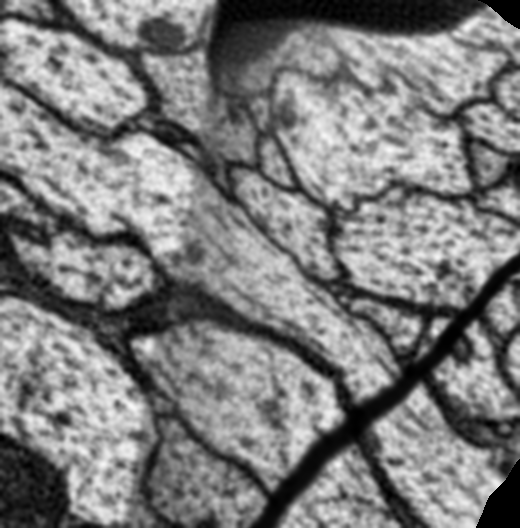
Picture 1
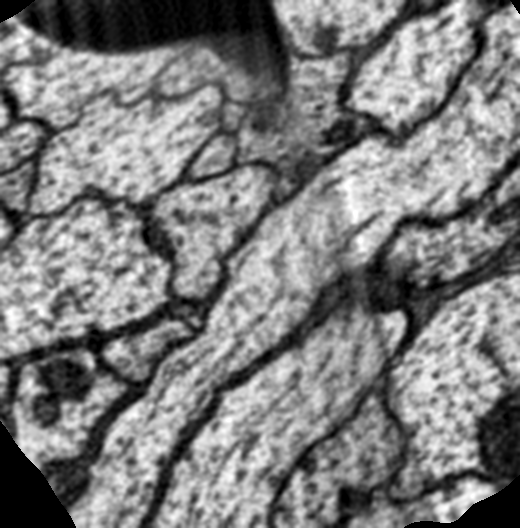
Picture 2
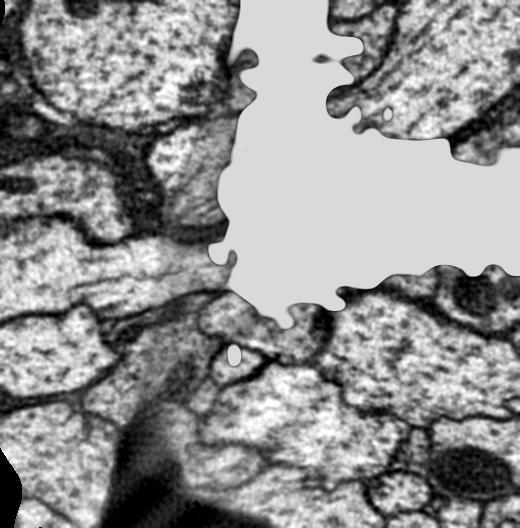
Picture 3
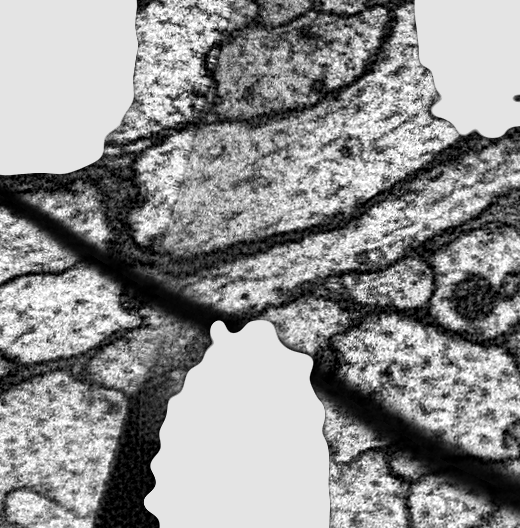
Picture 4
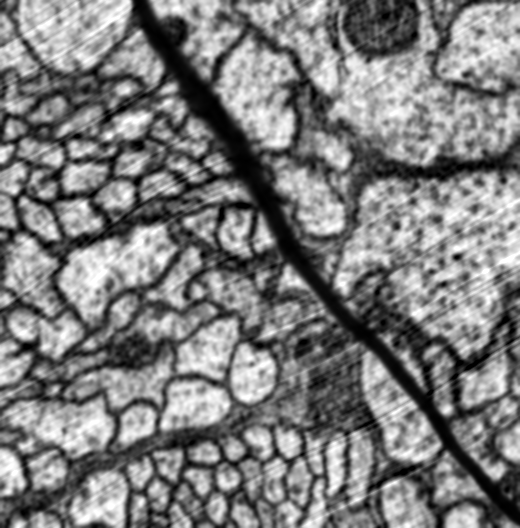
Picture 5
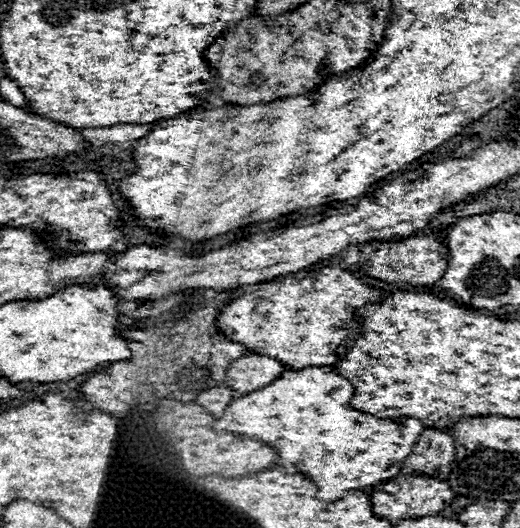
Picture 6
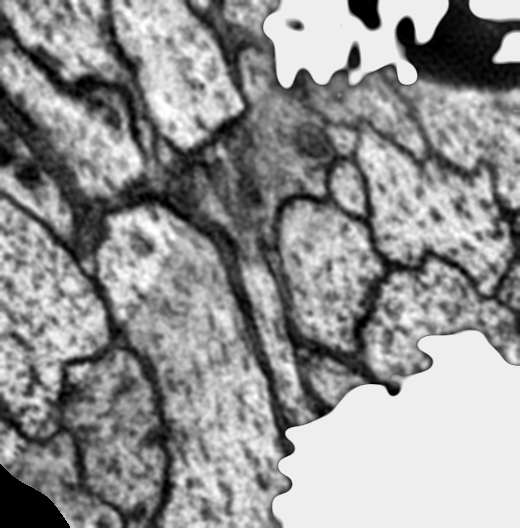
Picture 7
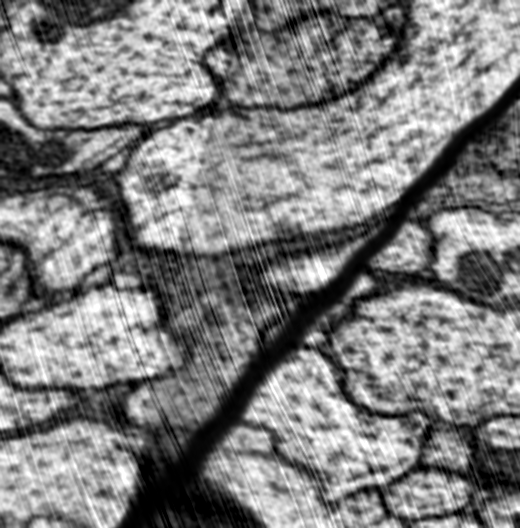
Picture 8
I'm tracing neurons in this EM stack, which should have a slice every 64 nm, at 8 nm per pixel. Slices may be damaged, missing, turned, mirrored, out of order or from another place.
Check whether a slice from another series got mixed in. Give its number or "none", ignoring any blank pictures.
5

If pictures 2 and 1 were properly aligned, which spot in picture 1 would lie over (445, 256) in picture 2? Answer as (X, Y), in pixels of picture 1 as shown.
(85, 270)

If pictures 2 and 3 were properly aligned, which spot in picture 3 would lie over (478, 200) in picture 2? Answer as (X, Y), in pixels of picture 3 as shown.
(39, 214)

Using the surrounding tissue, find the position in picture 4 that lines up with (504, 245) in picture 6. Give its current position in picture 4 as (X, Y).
(495, 261)

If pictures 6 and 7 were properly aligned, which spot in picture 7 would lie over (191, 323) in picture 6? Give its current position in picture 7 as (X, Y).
(262, 176)

